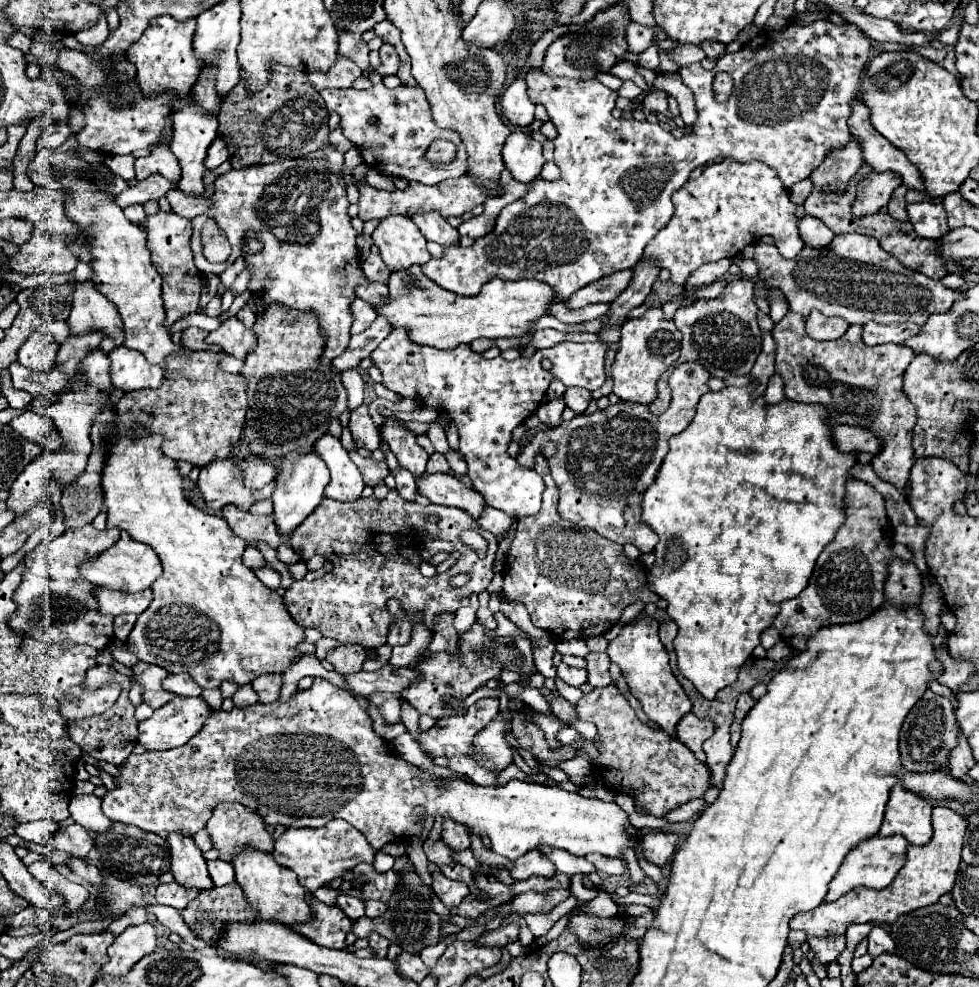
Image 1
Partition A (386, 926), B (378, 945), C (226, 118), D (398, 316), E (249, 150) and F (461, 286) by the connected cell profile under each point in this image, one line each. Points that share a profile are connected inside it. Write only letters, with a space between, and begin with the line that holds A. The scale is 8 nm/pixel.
A
B
C E
D
F

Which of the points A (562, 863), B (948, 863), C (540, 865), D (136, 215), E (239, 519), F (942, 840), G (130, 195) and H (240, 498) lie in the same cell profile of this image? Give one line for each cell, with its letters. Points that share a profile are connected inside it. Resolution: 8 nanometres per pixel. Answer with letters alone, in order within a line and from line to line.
A
B F
C
D
E
G
H

